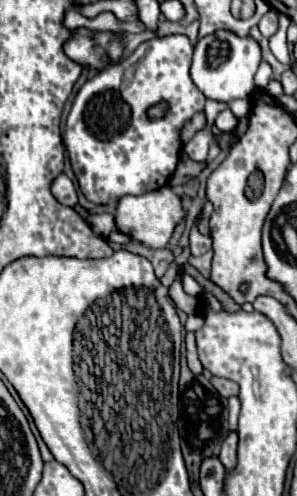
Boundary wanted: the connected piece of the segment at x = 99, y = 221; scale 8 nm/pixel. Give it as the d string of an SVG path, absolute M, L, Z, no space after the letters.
M102 213L102 215L90 215L88 217L88 223L92 225L92 231L100 237L108 237L110 231L114 231L116 227L116 221L114 221L114 215L112 213Z

